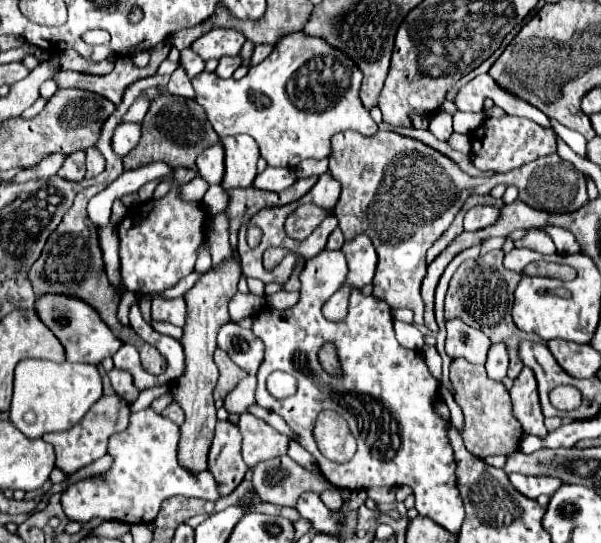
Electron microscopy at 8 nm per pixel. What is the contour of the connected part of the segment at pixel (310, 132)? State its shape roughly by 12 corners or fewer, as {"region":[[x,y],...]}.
{"region":[[284,36],[244,78],[202,72],[220,140],[268,166],[328,158],[378,126],[362,72],[322,38]]}

